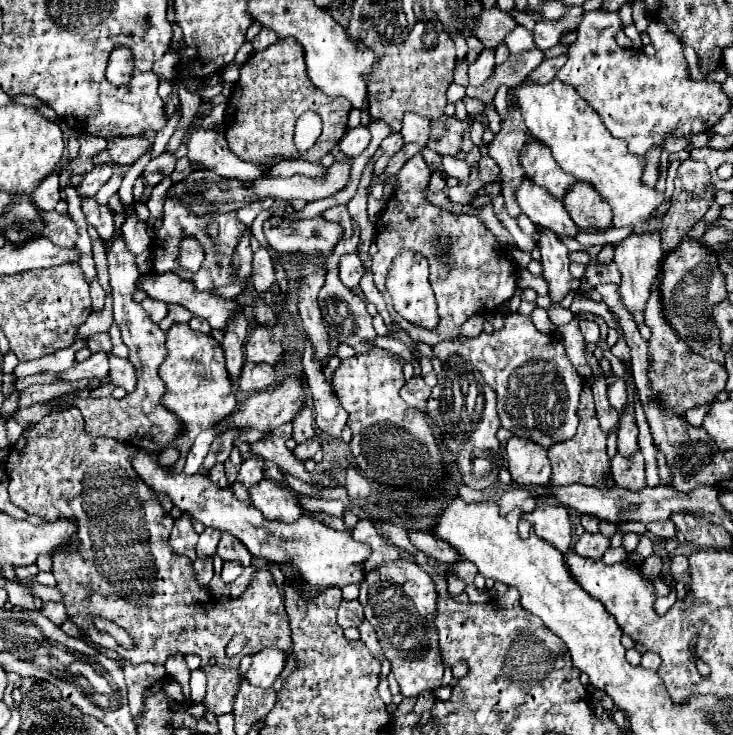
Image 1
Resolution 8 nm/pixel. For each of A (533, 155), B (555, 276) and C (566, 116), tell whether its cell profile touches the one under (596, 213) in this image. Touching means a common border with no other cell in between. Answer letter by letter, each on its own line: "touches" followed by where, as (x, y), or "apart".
A: touches (567, 190)
B: apart
C: touches (599, 196)

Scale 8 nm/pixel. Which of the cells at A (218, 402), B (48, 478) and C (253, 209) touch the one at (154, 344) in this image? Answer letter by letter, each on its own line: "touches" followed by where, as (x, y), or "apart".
A: touches (164, 390)
B: touches (90, 432)
C: apart

